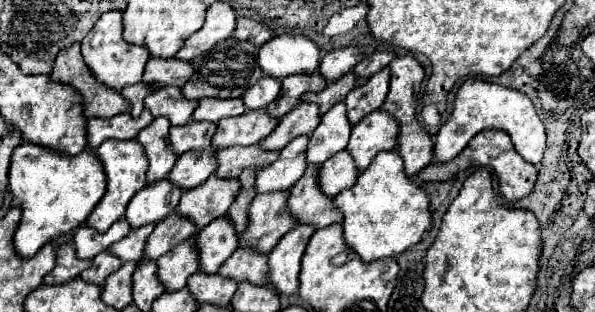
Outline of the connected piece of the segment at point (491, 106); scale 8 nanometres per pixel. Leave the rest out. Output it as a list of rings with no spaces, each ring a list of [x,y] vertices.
[[[467,78],[465,84],[459,88],[459,92],[455,96],[455,110],[435,136],[435,160],[437,162],[453,160],[467,146],[467,142],[485,128],[505,130],[511,136],[515,150],[527,162],[531,162],[535,166],[541,162],[543,150],[545,150],[545,126],[533,106],[533,102],[529,100],[529,96],[515,88],[487,82],[483,78]]]

